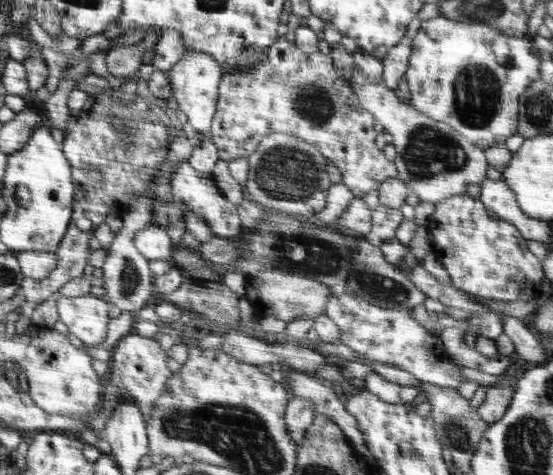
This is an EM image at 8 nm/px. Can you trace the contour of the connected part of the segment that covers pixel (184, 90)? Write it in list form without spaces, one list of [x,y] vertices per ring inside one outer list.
[[[190,51],[180,58],[176,65],[168,71],[172,99],[178,102],[178,107],[187,115],[187,127],[190,132],[208,132],[211,121],[216,115],[216,105],[219,98],[218,85],[222,79],[222,67],[206,52]]]

